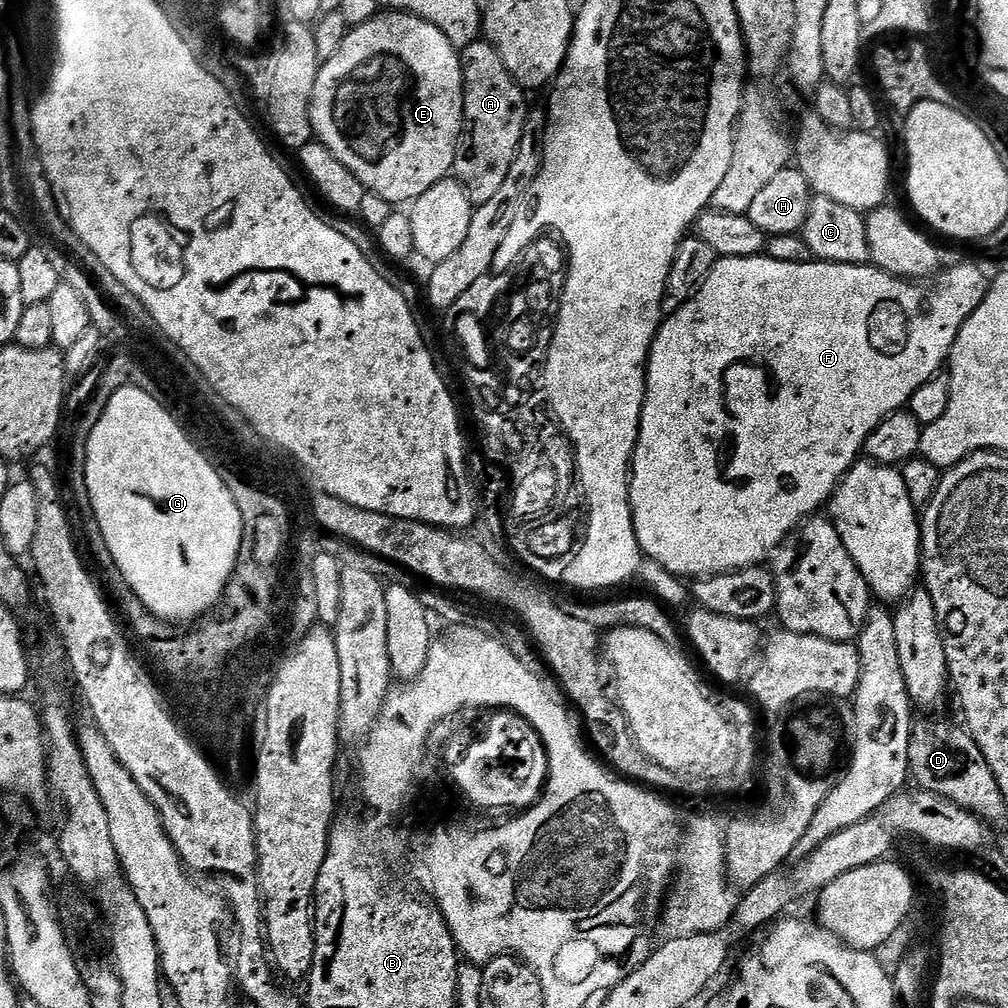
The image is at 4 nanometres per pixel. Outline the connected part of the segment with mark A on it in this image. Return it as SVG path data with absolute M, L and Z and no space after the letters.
M487 38L475 40L460 52L464 71L464 127L452 163L454 178L464 189L474 206L490 202L516 157L516 150L528 121L530 105L525 89L506 70L498 50Z

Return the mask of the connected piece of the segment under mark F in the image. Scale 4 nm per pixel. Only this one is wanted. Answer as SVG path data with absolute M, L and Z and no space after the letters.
M766 254L751 256L750 258L720 258L716 265L710 270L708 277L702 282L702 286L696 291L695 296L683 301L680 308L672 317L665 319L656 332L656 337L652 343L652 349L648 355L648 377L646 378L646 394L644 395L644 405L642 406L642 418L640 419L640 429L638 430L638 442L632 455L630 465L630 479L628 482L628 497L632 507L632 521L636 537L640 543L640 551L649 560L656 561L660 567L672 573L673 576L681 578L703 578L705 576L717 576L723 572L736 572L739 568L754 568L763 565L771 557L779 544L796 531L805 520L815 517L816 512L825 507L836 493L837 486L848 471L854 467L861 459L866 438L878 425L882 423L890 414L901 411L911 401L914 390L918 386L926 386L930 378L941 375L942 369L947 365L948 355L952 352L954 342L960 333L960 327L974 314L974 310L986 298L989 277L984 277L984 272L976 264L956 264L953 268L945 267L943 271L935 277L936 288L923 288L925 285L920 282L903 279L899 276L891 276L888 272L883 272L881 268L869 266L868 264L826 264L823 262L813 262L810 264L795 264L794 262L774 262Z

